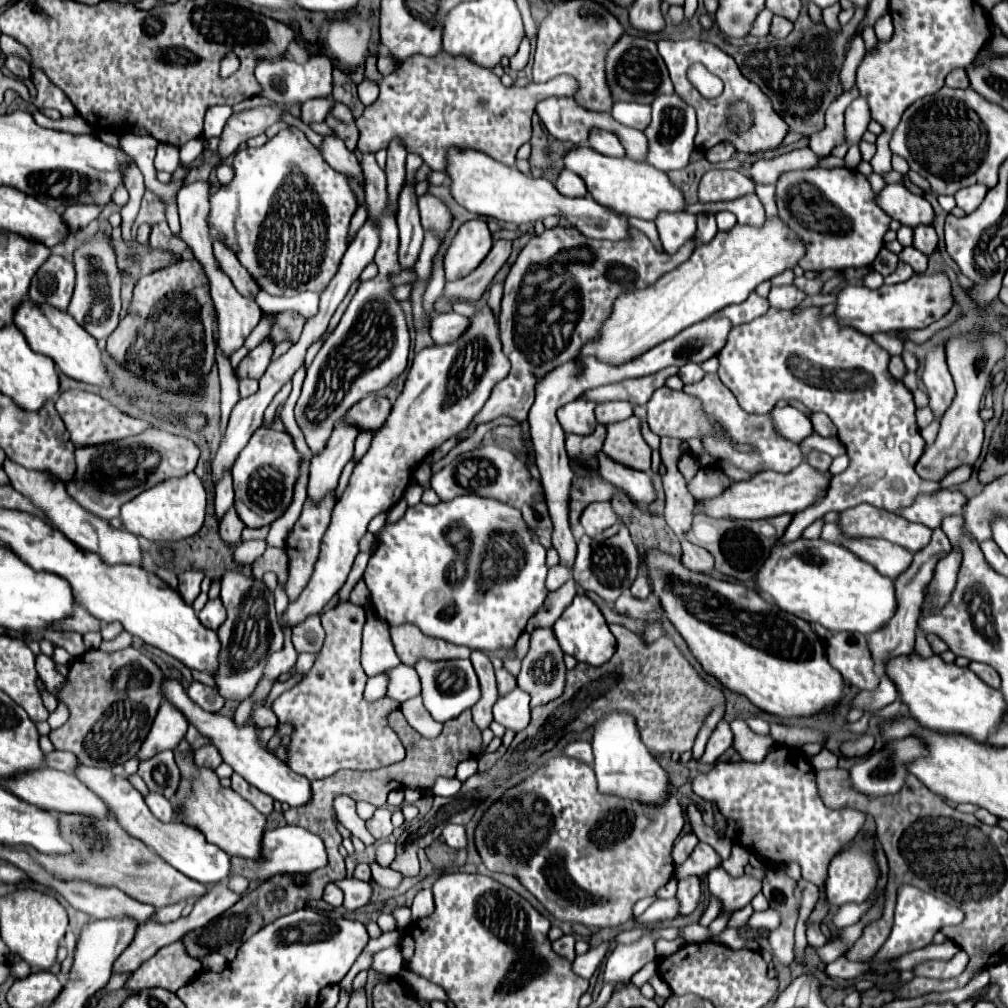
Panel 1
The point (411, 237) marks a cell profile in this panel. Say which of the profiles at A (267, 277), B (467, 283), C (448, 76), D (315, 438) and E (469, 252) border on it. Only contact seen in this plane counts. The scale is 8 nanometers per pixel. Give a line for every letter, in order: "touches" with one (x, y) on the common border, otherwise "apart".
A: apart
B: apart
C: touches (418, 155)
D: touches (398, 240)
E: apart

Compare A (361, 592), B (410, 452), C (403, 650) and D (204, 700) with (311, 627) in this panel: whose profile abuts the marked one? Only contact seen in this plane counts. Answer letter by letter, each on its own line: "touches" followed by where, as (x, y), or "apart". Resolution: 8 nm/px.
A: apart
B: touches (305, 619)
C: apart
D: apart

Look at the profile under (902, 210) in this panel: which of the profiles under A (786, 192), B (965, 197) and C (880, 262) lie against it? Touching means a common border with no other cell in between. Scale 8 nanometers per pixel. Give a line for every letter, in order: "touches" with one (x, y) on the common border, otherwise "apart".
A: touches (882, 208)
B: apart
C: apart

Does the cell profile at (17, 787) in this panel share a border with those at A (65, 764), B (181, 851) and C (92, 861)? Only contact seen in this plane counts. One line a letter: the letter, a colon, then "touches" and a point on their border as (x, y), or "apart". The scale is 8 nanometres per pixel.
A: touches (57, 769)
B: touches (91, 791)
C: touches (83, 813)

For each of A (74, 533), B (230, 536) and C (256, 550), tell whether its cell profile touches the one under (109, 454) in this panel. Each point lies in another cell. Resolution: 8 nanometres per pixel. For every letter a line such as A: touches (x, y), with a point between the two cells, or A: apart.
A: touches (82, 505)
B: apart
C: apart

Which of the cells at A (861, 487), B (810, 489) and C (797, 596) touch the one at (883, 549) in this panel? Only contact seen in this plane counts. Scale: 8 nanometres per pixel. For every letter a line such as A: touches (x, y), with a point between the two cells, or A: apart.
A: apart
B: apart
C: touches (864, 561)

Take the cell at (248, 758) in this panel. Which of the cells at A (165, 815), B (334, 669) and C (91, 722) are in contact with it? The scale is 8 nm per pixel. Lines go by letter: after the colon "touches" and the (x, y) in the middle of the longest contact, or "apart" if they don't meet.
A: apart
B: touches (296, 772)
C: touches (161, 689)

